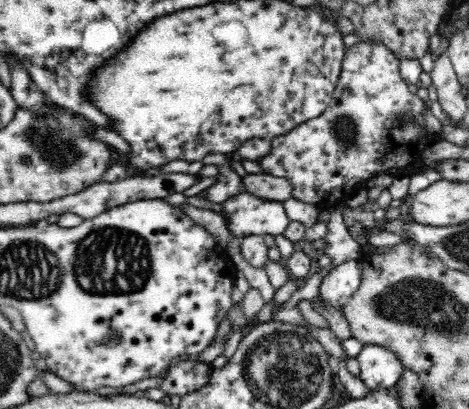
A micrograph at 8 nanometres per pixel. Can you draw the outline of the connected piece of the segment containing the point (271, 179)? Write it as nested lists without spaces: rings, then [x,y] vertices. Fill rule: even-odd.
[[[248,174],[243,178],[245,192],[264,200],[284,202],[293,197],[292,183],[271,174]]]

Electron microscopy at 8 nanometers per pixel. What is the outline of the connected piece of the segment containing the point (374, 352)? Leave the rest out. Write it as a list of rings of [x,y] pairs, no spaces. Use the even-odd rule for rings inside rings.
[[[364,345],[355,360],[359,366],[359,378],[371,391],[392,390],[404,372],[396,354],[382,346]]]

